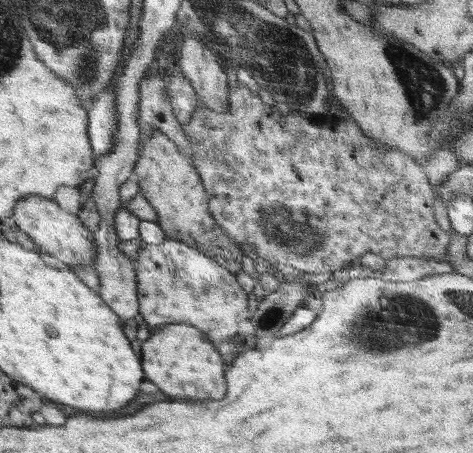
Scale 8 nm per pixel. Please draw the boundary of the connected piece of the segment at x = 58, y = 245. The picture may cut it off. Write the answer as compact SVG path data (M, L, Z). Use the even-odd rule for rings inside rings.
M32 195L20 199L13 208L13 219L15 225L39 246L40 251L56 257L57 260L71 266L77 264L92 266L97 259L98 252L93 232L82 224L77 215L63 209L52 198Z

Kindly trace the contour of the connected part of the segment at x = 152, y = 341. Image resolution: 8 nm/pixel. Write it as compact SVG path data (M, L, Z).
M172 324L158 330L142 344L142 364L146 364L146 378L154 382L164 394L172 398L188 398L188 400L222 400L226 394L226 380L224 380L224 362L214 346L206 340L206 334L198 328L188 324Z

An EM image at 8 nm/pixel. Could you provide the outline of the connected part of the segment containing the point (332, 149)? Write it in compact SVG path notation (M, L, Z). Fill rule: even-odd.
M239 81L235 86L230 85L230 88L231 101L233 102L230 112L226 115L218 115L204 103L199 102L196 111L194 111L194 117L190 119L188 125L182 125L182 128L191 144L190 158L192 164L200 173L206 192L210 196L209 208L214 220L236 242L242 243L244 246L254 245L256 247L255 258L269 265L273 263L293 265L300 271L308 273L332 273L332 270L346 269L346 266L352 260L366 255L367 252L378 254L385 261L408 256L442 259L447 254L449 244L451 244L451 236L449 231L442 229L437 220L434 220L432 188L426 180L427 174L422 172L418 162L411 156L406 156L401 150L392 150L389 146L374 142L371 138L365 136L361 127L352 118L348 118L344 122L340 120L340 126L332 126L332 124L326 124L326 122L314 122L314 120L308 120L291 112L286 112L280 104L276 106L266 104L266 100L262 100L262 96L258 95L258 92L252 92Z

